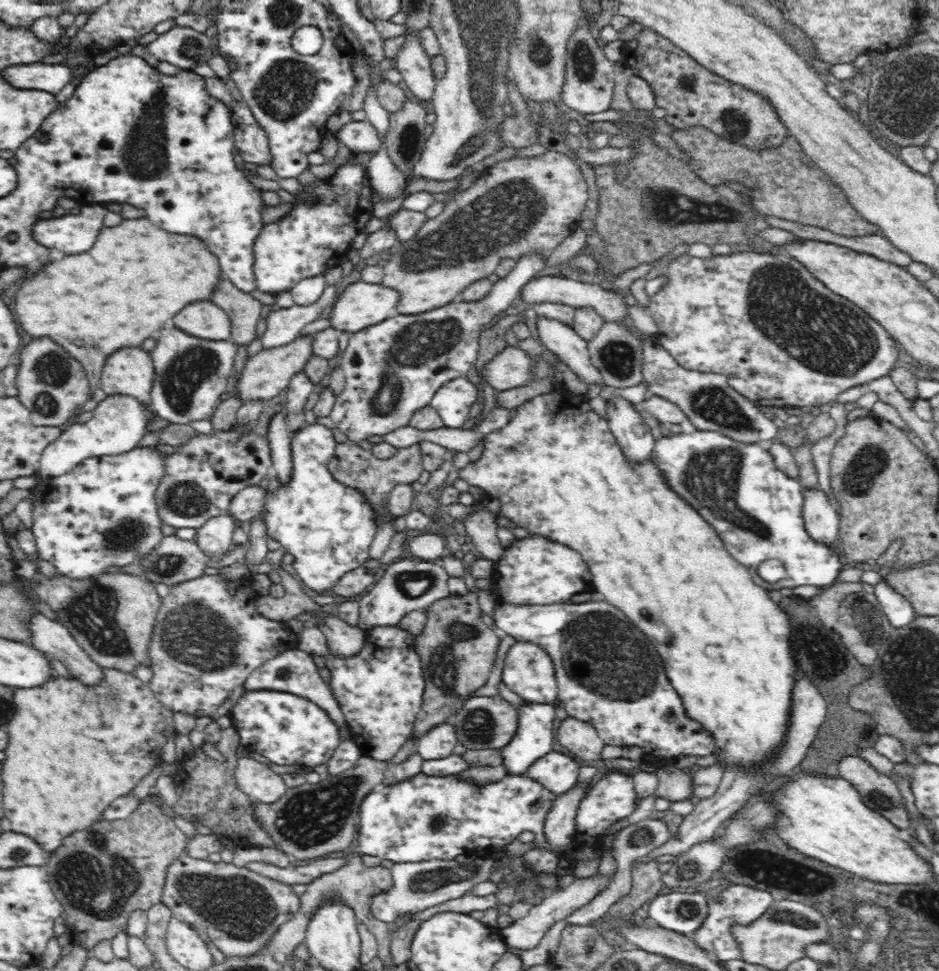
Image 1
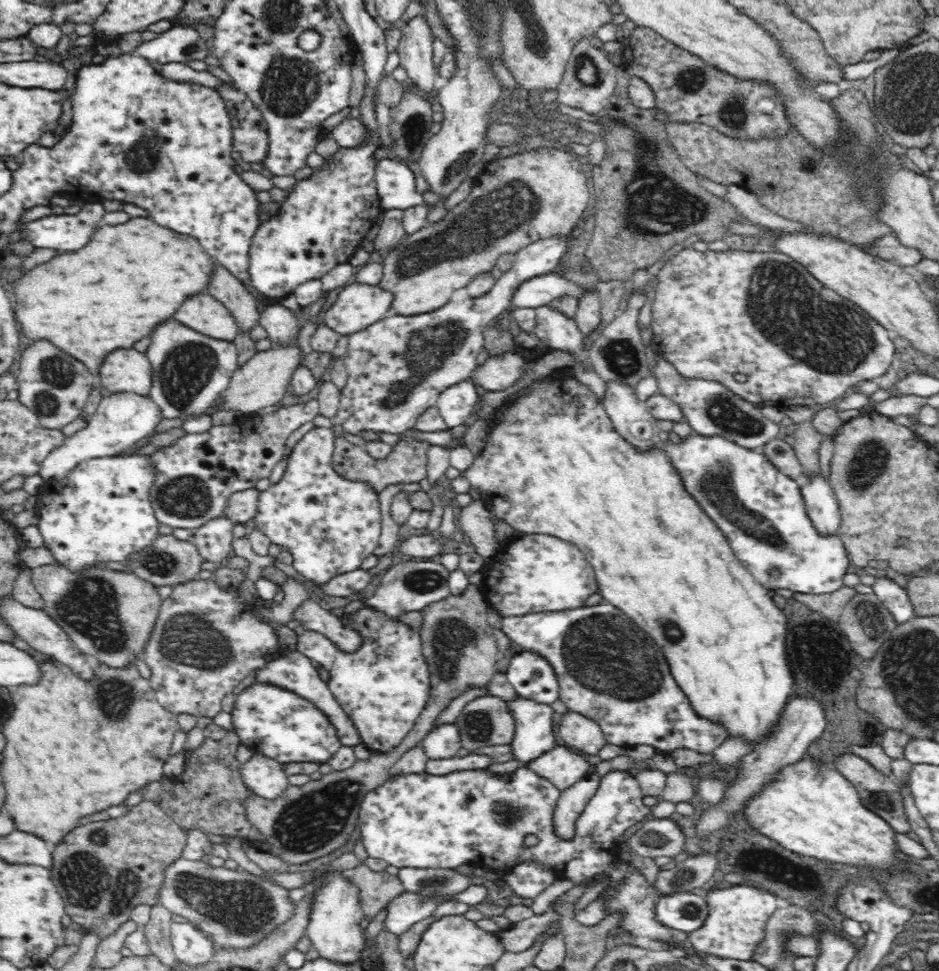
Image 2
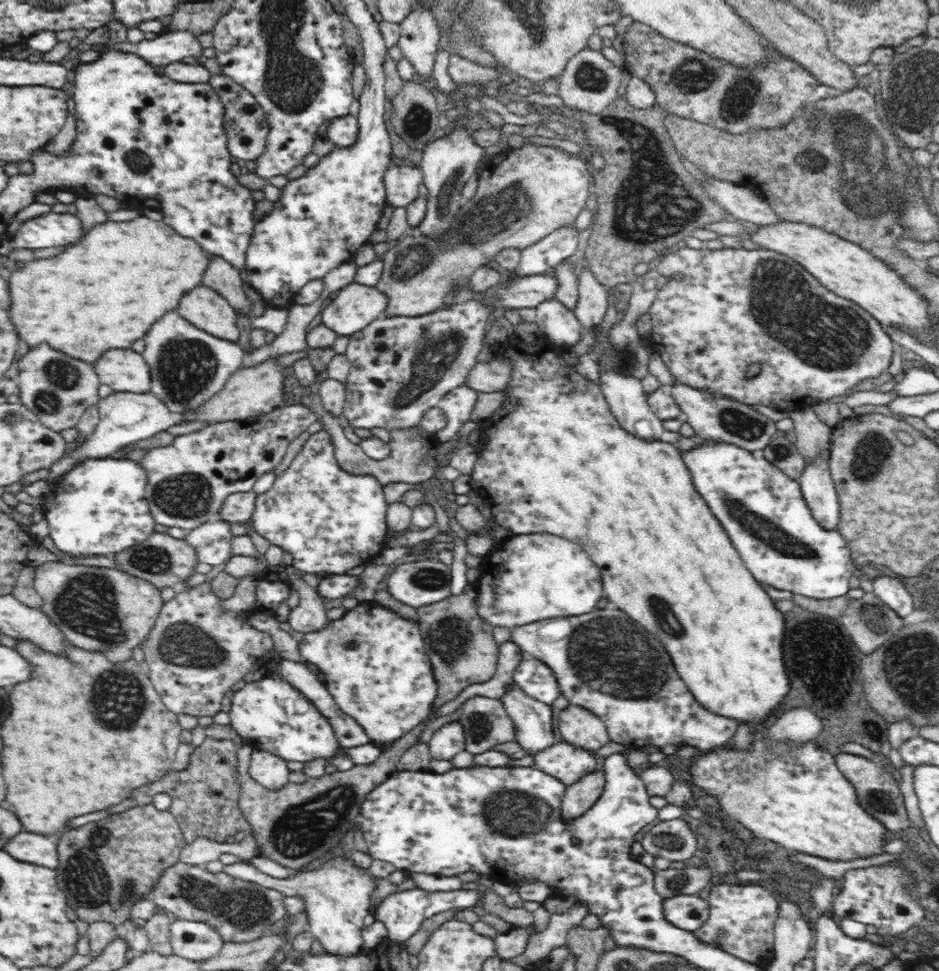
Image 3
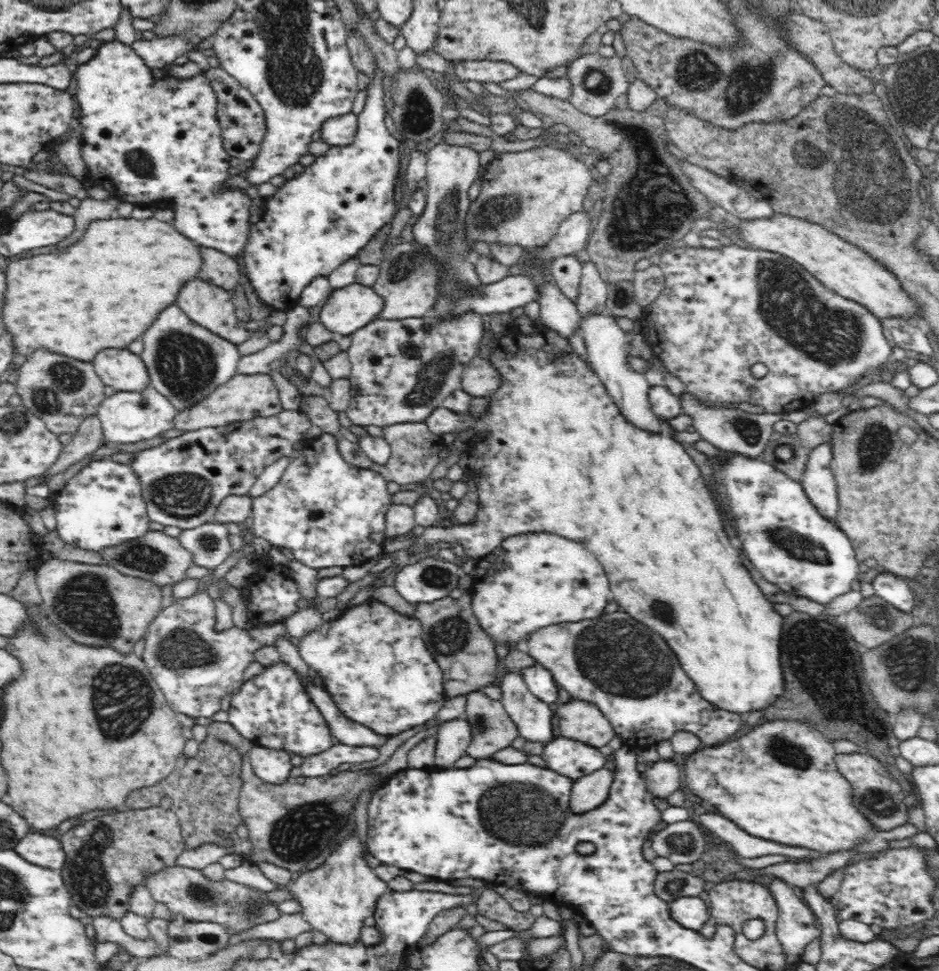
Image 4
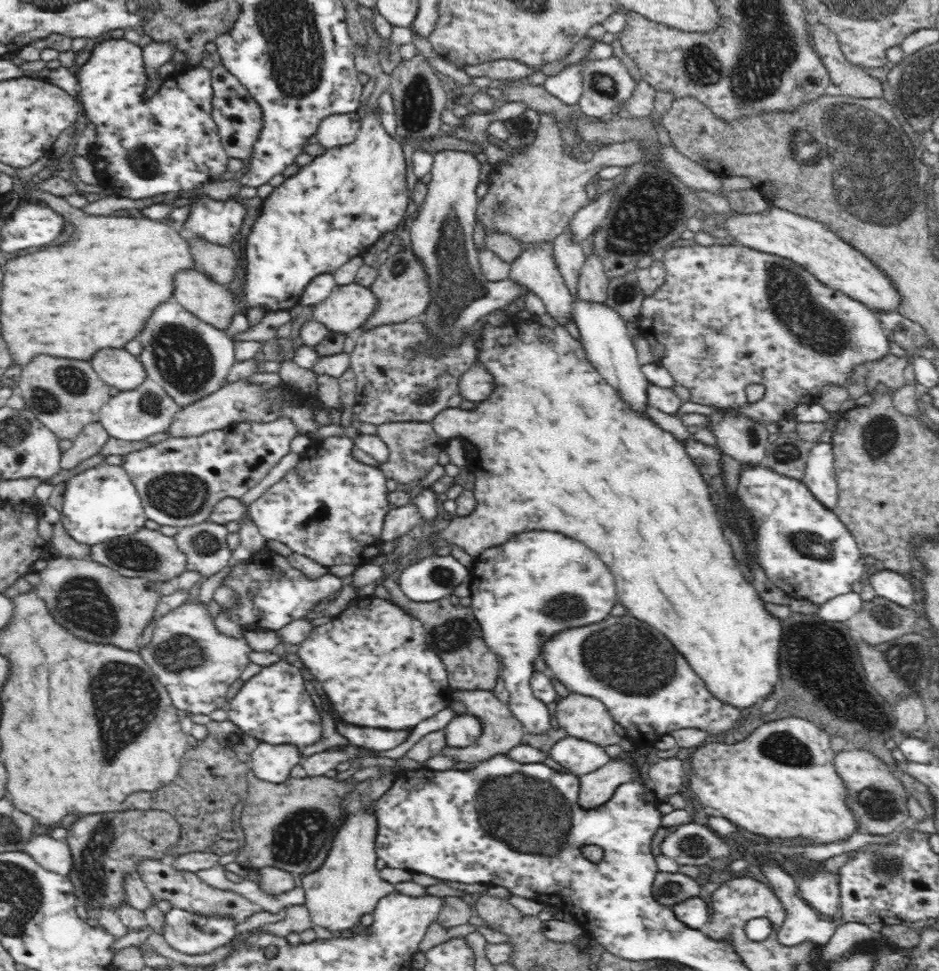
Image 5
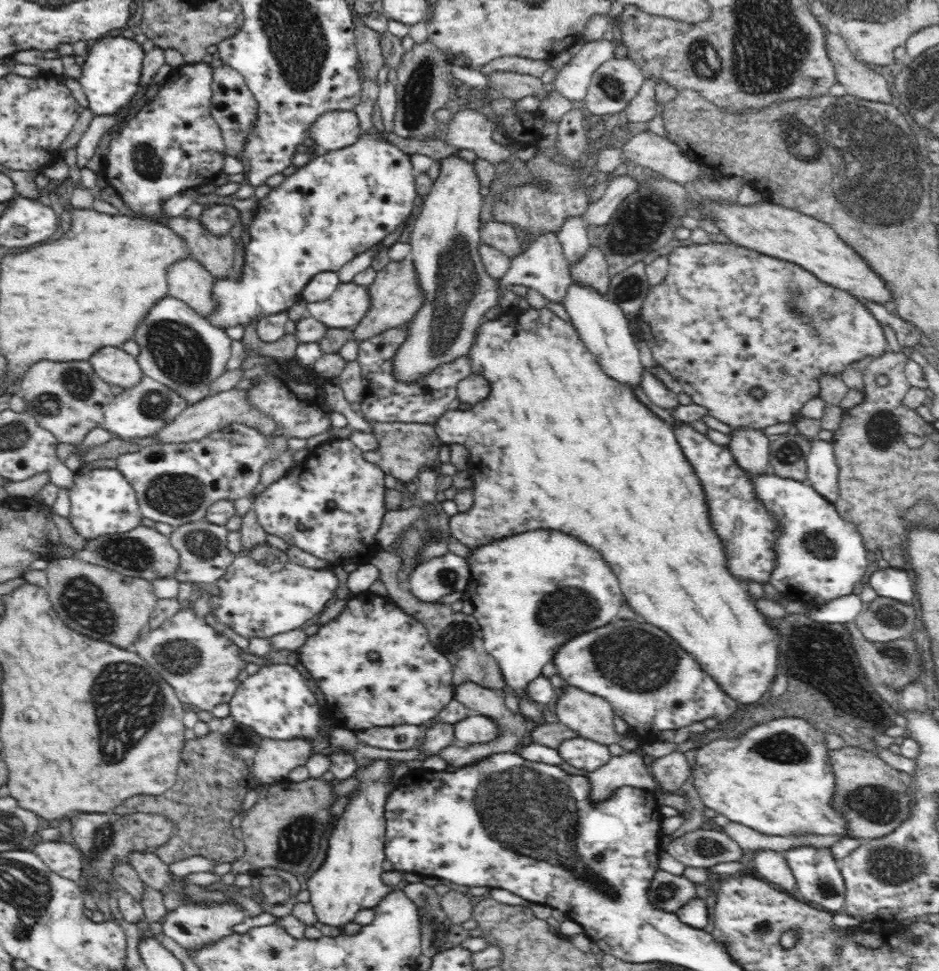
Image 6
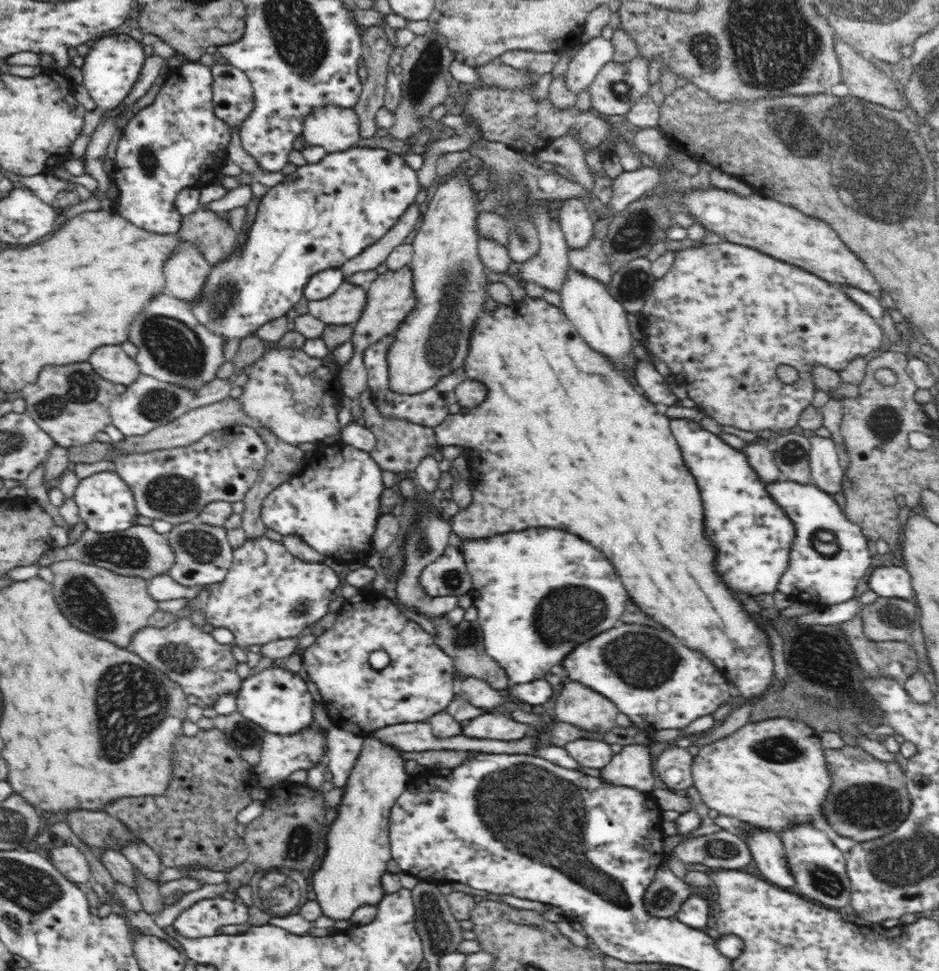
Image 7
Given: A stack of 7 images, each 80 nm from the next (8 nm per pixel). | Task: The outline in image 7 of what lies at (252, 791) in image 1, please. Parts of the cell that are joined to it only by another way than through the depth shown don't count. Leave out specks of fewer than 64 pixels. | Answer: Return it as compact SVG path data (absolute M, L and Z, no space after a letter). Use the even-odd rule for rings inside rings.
M316 724L293 735L266 734L260 748L259 762L253 766L253 770L258 775L259 786L270 787L274 784L284 784L292 772L308 770L308 768L320 764L326 757L326 753L324 753L326 746L327 733L322 733L322 729Z

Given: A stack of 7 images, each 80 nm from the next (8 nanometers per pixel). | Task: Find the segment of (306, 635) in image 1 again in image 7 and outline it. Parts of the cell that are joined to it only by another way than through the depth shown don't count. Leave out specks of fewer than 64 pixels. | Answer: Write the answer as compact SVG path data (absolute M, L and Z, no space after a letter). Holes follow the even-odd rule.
M364 589L356 594L356 596L352 596L350 600L346 600L339 612L335 624L332 625L332 628L316 636L315 642L310 645L301 656L302 666L309 674L309 680L316 684L320 690L320 695L322 695L323 699L322 702L333 726L341 728L342 730L347 730L348 732L353 732L355 735L368 736L372 730L389 727L393 724L427 722L432 715L448 708L450 702L453 702L455 692L457 692L457 685L453 676L454 660L450 658L450 655L448 655L446 651L443 651L437 644L434 644L432 635L430 635L430 632L424 628L424 625L419 619L402 612L395 601L391 601L378 591L372 589ZM376 650L384 650L384 652L389 654L391 659L389 665L381 671L376 671L376 669L371 667L368 662L368 656L370 656L372 652L376 652Z

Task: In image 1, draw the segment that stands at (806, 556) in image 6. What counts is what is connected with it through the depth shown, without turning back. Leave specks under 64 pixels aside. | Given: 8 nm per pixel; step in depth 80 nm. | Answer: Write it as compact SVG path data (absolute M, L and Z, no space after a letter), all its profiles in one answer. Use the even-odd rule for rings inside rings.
M696 429L692 433L679 433L671 435L670 438L656 439L656 446L652 451L652 460L658 464L658 470L666 486L670 487L674 494L690 502L700 512L700 516L714 526L726 550L740 564L746 566L753 581L760 584L761 588L781 590L812 586L822 589L834 585L843 566L839 558L840 549L833 549L810 537L802 517L804 490L798 479L778 470L767 444L746 444L724 433ZM766 560L779 560L786 568L786 578L775 584L762 580L758 575L758 567Z

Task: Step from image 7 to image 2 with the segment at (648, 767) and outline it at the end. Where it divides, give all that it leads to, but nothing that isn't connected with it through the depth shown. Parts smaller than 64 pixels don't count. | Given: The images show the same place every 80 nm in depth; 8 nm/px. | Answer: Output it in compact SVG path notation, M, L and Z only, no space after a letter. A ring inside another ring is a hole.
M592 772L570 788L561 791L556 808L554 808L554 818L552 818L556 837L560 836L560 839L564 840L574 838L573 828L576 819L582 814L586 802L598 790L600 780L600 776Z

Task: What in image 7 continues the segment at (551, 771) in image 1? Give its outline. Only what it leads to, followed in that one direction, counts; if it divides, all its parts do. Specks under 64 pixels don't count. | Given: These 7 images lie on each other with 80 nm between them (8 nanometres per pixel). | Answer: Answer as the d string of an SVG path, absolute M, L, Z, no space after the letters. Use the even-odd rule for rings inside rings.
M590 738L572 740L563 747L574 762L586 768L604 768L615 753L615 747L601 740Z

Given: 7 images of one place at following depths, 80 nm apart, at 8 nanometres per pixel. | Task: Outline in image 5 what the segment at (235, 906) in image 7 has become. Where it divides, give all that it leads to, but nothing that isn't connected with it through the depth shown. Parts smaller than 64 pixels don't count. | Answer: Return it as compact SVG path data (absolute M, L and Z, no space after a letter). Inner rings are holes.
M173 908L165 914L163 937L184 954L206 954L230 942L236 934L236 923L230 918L210 918Z

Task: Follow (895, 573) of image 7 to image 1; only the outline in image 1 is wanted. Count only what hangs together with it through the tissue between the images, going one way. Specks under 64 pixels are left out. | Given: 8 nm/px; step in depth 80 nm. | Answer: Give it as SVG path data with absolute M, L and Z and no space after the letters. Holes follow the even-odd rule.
M884 580L878 582L874 587L880 610L891 628L904 628L914 622L917 614L910 601L900 593L895 592Z

